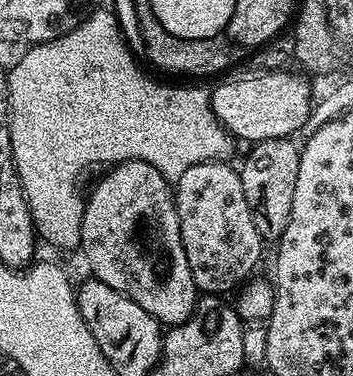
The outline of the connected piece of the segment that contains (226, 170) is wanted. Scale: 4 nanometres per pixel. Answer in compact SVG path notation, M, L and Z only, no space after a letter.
M222 161L198 163L187 169L174 183L186 263L190 263L190 275L197 290L204 295L231 294L253 276L252 268L260 261L262 242L258 227L254 227L254 215L242 191L240 174L230 166Z

